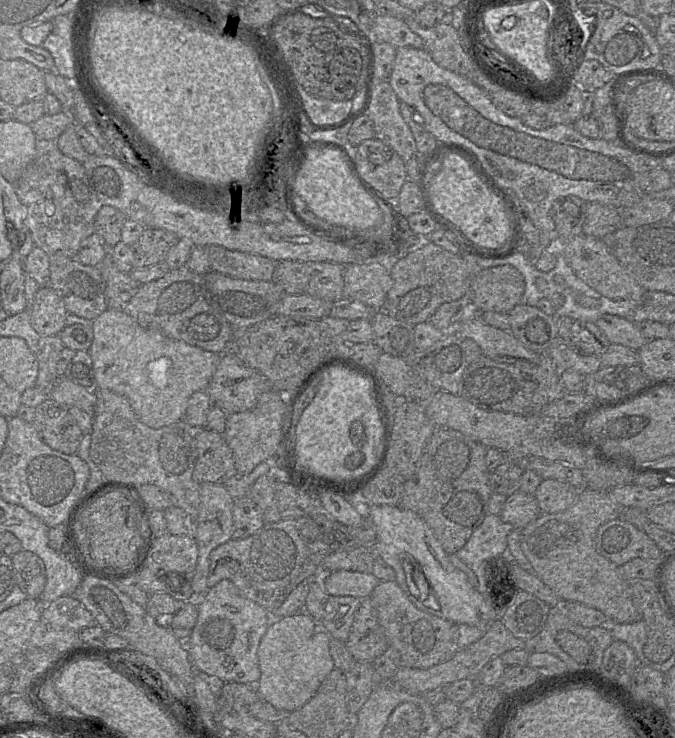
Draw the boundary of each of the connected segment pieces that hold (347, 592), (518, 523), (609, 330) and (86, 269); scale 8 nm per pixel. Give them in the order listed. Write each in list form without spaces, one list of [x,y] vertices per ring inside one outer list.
[[[337,570],[324,574],[322,584],[330,596],[369,599],[380,581],[373,573]]]
[[[521,490],[508,496],[499,514],[500,518],[521,530],[541,514],[535,495]]]
[[[605,314],[595,324],[611,344],[620,344],[638,351],[649,341],[638,330],[635,322],[620,316]]]
[[[62,254],[50,255],[49,260],[49,288],[61,297],[69,314],[94,320],[108,309],[105,295],[106,285],[98,267],[83,265],[76,259],[70,259]]]

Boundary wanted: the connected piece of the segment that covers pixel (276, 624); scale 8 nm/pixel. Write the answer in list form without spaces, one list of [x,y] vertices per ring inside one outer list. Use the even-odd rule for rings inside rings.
[[[305,611],[273,618],[258,646],[260,679],[255,685],[260,699],[292,713],[303,707],[335,668],[330,654],[331,637]]]

